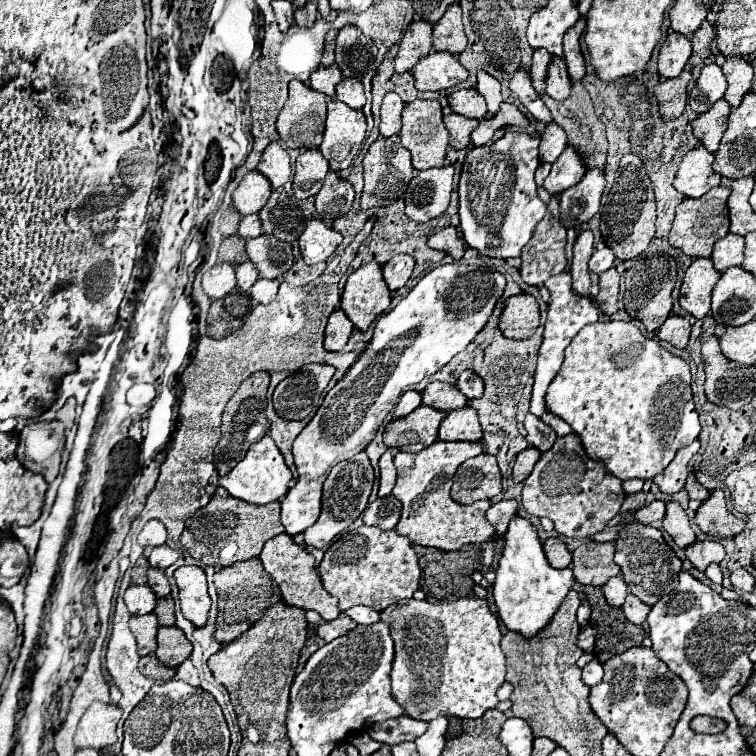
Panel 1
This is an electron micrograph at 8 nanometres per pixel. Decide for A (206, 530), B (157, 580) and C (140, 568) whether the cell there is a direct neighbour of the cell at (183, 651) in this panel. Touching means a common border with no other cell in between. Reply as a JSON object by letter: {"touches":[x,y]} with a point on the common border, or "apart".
{"A":"apart","B":"apart","C":"apart"}

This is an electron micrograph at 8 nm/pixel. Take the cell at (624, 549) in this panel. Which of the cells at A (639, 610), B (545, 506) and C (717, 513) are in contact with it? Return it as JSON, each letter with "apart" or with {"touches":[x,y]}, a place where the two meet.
{"A":{"touches":[639,598]},"B":{"touches":[622,503]},"C":"apart"}

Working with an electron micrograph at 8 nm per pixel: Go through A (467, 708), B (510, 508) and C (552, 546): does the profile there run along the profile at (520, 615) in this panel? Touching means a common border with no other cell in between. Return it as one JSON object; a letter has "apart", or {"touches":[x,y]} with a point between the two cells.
{"A":{"touches":[499,620]},"B":{"touches":[509,524]},"C":{"touches":[548,561]}}

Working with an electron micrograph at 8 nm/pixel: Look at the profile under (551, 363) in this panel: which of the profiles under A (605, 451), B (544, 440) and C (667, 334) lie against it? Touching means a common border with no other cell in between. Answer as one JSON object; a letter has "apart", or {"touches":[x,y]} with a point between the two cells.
{"A":{"touches":[563,360]},"B":{"touches":[534,415]},"C":"apart"}

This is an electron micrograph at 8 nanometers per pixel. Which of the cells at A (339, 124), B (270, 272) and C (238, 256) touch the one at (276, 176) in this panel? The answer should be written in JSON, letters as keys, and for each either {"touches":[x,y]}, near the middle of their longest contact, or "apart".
{"A":"apart","B":"apart","C":"apart"}

